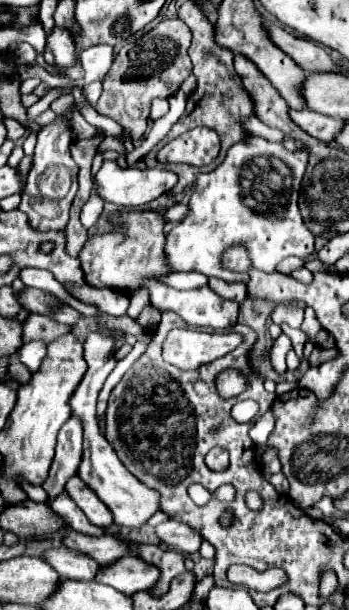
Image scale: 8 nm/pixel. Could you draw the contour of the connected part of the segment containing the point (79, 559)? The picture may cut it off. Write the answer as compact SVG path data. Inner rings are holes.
M56 547L56 549L48 549L44 555L44 561L48 561L60 577L68 577L68 579L88 579L92 581L94 575L98 573L98 563L94 559L90 559L84 553L78 553L74 549L68 547Z

